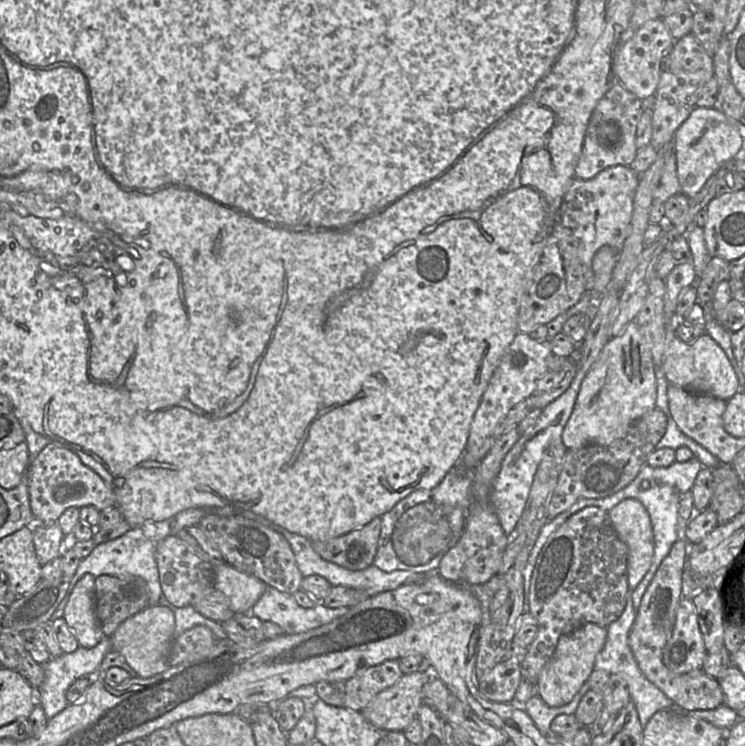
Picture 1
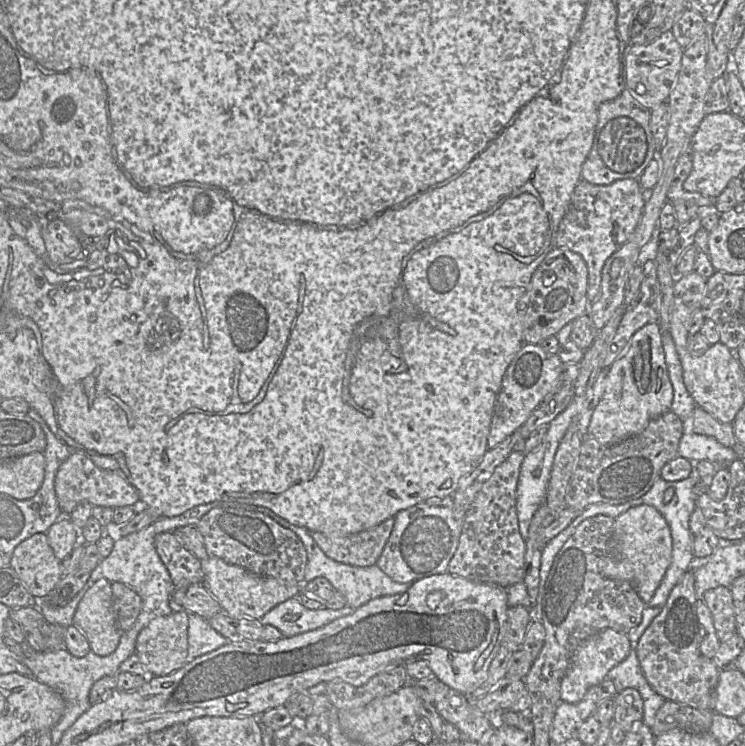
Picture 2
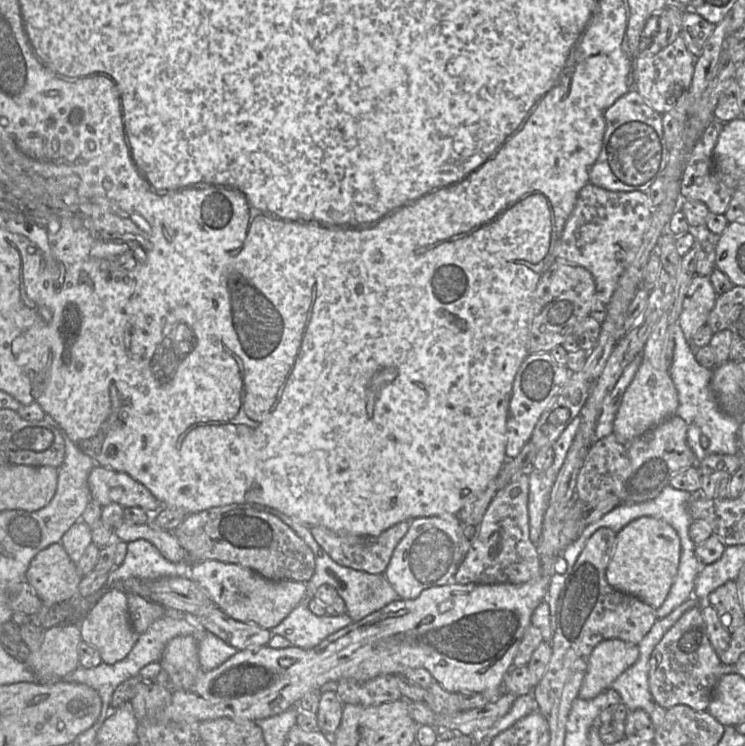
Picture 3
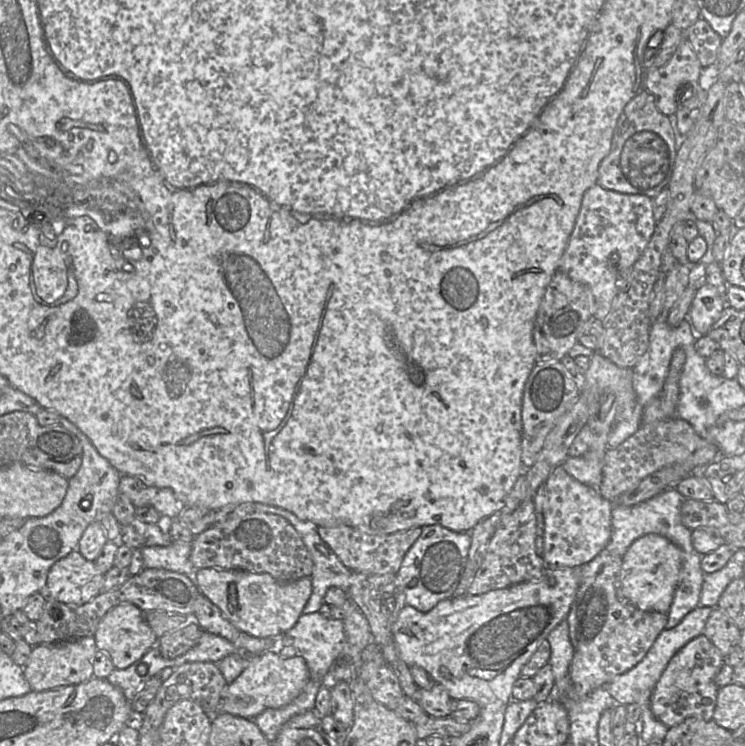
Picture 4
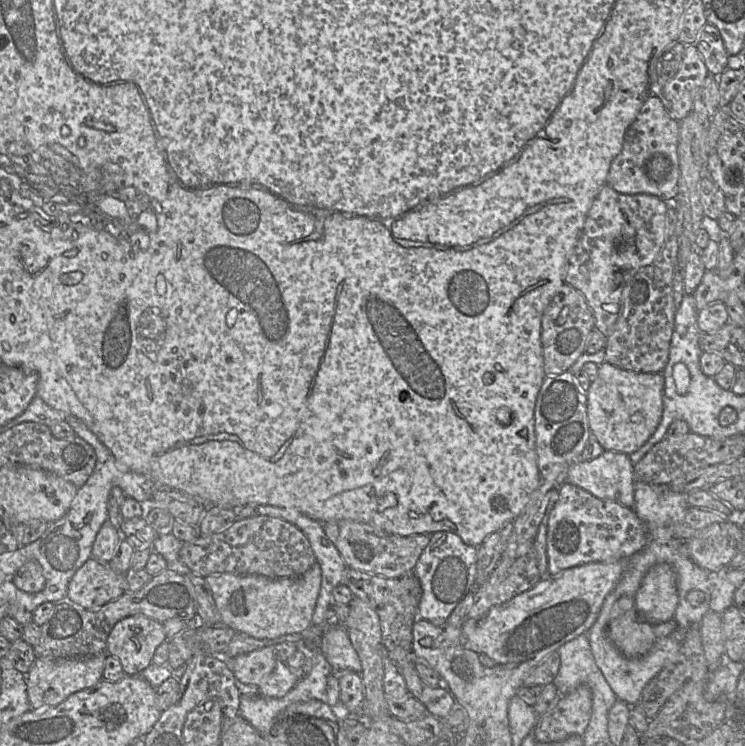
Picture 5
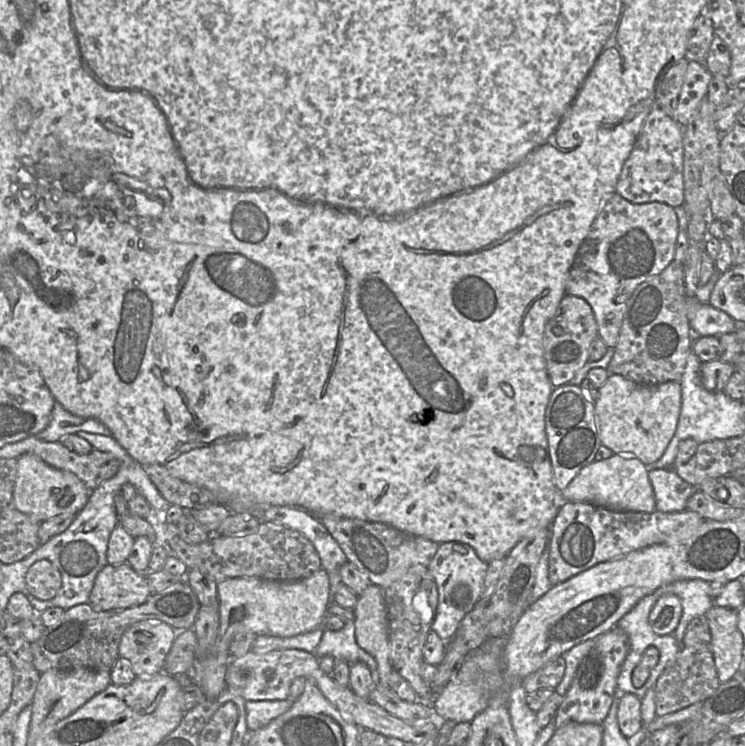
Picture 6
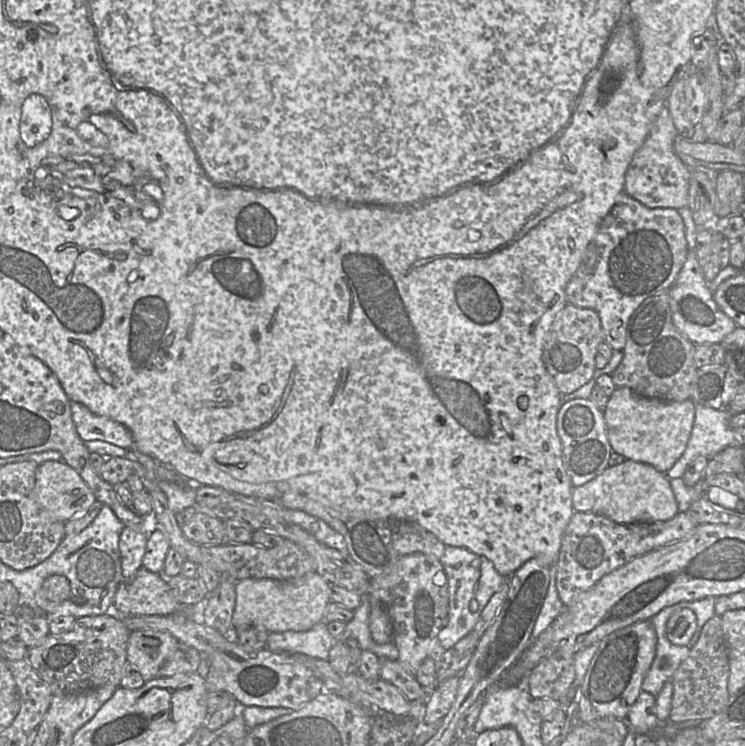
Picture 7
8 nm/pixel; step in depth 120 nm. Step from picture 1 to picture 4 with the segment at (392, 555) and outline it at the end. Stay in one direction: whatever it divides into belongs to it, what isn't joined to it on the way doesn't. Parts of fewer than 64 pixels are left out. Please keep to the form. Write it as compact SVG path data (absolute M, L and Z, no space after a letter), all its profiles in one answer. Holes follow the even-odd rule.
M441 525L423 526L421 528L421 535L405 554L401 567L395 576L404 590L407 605L421 612L428 612L440 601L454 598L454 591L464 574L471 537L468 532L455 532Z

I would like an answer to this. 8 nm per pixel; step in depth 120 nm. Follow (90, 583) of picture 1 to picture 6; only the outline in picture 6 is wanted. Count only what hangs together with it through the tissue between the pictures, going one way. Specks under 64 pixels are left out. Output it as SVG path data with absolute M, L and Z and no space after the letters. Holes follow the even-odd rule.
M161 621L138 622L125 630L119 644L119 657L126 660L137 677L163 672L178 631Z

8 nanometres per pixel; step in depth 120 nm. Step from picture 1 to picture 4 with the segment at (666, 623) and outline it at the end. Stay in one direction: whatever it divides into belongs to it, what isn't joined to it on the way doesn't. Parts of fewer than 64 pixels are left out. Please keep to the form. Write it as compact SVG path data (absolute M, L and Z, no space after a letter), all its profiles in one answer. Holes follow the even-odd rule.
M704 634L689 641L672 657L655 685L651 697L654 716L668 728L689 717L712 720L719 689L715 677L724 662L718 648Z

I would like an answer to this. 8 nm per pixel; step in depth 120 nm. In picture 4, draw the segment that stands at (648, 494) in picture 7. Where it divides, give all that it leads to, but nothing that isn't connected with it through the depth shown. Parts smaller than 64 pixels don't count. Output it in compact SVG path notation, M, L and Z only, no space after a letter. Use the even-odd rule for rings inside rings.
M588 450L581 457L568 457L563 466L573 478L598 490L602 481L604 457L605 452Z

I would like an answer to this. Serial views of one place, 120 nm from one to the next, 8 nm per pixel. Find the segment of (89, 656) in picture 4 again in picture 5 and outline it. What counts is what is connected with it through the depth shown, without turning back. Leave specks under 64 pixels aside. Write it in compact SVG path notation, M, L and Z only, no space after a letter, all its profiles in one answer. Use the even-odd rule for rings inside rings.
M106 655L90 658L36 658L25 675L31 709L55 707L75 692L90 688L103 679Z

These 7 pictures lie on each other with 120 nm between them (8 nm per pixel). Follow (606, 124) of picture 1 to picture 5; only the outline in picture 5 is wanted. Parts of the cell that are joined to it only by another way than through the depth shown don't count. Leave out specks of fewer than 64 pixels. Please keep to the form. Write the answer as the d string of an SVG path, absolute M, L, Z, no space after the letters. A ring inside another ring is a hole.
M648 96L625 133L620 153L611 163L607 185L625 195L652 195L664 202L675 199L679 179L678 140L678 121L669 116L657 96Z

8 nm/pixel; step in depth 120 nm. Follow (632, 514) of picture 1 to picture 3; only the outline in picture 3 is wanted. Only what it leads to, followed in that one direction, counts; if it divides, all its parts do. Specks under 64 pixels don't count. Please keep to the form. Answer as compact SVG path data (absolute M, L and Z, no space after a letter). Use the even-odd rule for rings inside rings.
M642 516L616 533L606 579L613 588L635 596L657 609L665 601L677 575L680 556L680 538L676 531L660 519Z

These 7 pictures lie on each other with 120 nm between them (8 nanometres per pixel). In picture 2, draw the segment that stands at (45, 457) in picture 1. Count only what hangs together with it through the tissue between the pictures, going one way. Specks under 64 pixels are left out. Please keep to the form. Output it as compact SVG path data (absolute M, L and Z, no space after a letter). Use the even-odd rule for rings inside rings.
M72 452L60 465L55 475L54 489L64 516L68 516L83 502L112 509L125 506L140 507L140 495L137 489L122 474L98 467L81 452Z

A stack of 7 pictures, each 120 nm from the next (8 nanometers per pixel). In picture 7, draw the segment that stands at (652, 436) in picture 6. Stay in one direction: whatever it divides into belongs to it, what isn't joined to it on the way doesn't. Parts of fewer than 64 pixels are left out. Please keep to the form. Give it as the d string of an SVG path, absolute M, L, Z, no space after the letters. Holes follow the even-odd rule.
M616 387L603 416L612 451L666 473L686 450L695 420L695 404L691 399L677 402L647 398L628 387Z

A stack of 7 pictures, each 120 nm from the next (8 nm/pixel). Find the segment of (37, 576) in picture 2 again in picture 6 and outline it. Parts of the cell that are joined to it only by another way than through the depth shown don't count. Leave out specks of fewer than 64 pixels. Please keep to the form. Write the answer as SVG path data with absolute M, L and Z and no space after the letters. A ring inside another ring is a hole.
M127 562L108 564L97 574L88 604L95 611L126 609L143 604L151 595L146 574L136 572Z

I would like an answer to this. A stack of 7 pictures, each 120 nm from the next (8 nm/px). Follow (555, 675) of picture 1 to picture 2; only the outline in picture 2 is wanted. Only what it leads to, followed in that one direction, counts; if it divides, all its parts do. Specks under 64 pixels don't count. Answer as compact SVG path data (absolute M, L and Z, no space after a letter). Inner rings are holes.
M611 628L598 631L582 641L571 655L570 665L561 683L561 702L577 703L587 691L607 678L608 672L622 662L631 652L632 645L627 634Z

